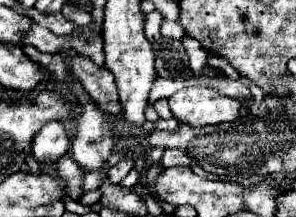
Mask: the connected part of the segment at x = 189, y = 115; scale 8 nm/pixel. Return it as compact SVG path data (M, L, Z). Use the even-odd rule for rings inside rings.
M189 86L169 98L169 108L181 124L191 124L199 128L207 124L237 120L241 102L209 90L207 86Z

